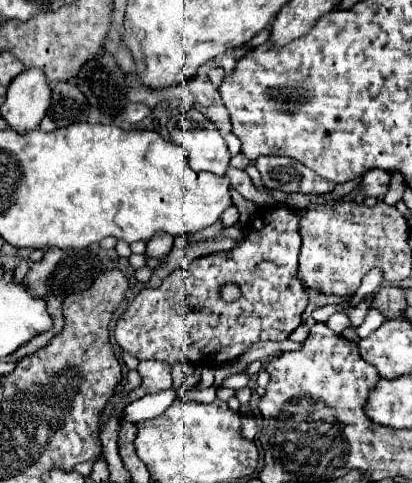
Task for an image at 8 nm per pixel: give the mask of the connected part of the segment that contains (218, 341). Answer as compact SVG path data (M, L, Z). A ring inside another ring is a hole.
M280 206L268 210L264 216L260 216L260 220L262 228L252 228L246 232L240 246L234 250L196 258L190 262L190 266L176 268L172 274L168 274L158 288L142 290L116 322L114 338L120 348L134 354L138 360L220 366L236 360L244 350L260 340L286 340L300 326L302 312L310 302L306 296L306 286L298 278L298 252L302 244L298 232L298 214L286 206ZM226 284L236 284L240 288L238 300L222 300L220 290Z

